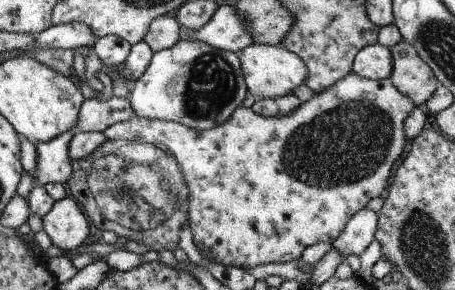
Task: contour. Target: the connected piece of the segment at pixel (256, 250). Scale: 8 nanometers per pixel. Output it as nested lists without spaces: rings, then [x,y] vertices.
[[[351,72],[338,80],[336,84],[330,86],[330,88],[326,88],[326,90],[319,93],[314,93],[314,96],[308,102],[301,102],[296,110],[292,110],[286,116],[276,118],[258,116],[258,114],[252,112],[251,108],[240,106],[234,109],[234,112],[224,120],[223,124],[216,124],[214,128],[208,128],[208,130],[192,130],[192,128],[186,128],[186,126],[176,122],[132,116],[126,122],[112,124],[112,126],[104,130],[103,135],[108,140],[127,140],[141,143],[152,142],[156,146],[158,144],[164,146],[174,156],[174,160],[176,160],[176,164],[180,168],[182,179],[188,190],[188,212],[186,212],[185,216],[187,217],[187,225],[192,234],[192,241],[196,249],[202,257],[208,258],[212,262],[217,262],[218,264],[222,264],[222,266],[234,266],[243,269],[254,268],[255,266],[268,263],[284,263],[290,262],[290,260],[298,260],[306,246],[316,244],[316,242],[328,242],[330,245],[333,240],[336,240],[336,237],[342,232],[342,228],[344,228],[350,216],[361,208],[364,208],[369,200],[378,196],[380,192],[387,188],[386,184],[390,176],[392,164],[402,154],[404,144],[406,144],[406,136],[402,132],[404,120],[414,107],[412,100],[408,96],[400,94],[392,86],[389,78],[370,80],[359,77]]]

